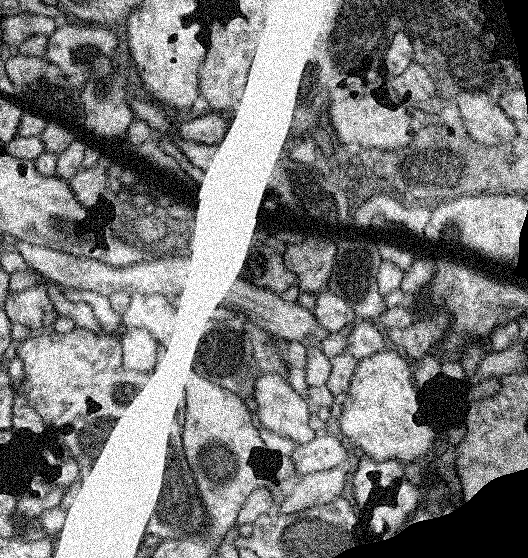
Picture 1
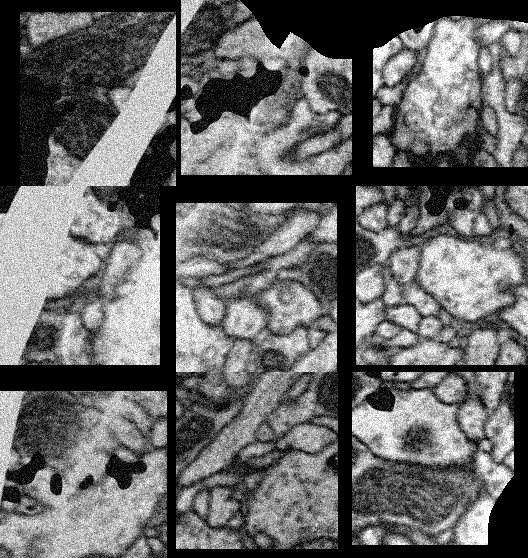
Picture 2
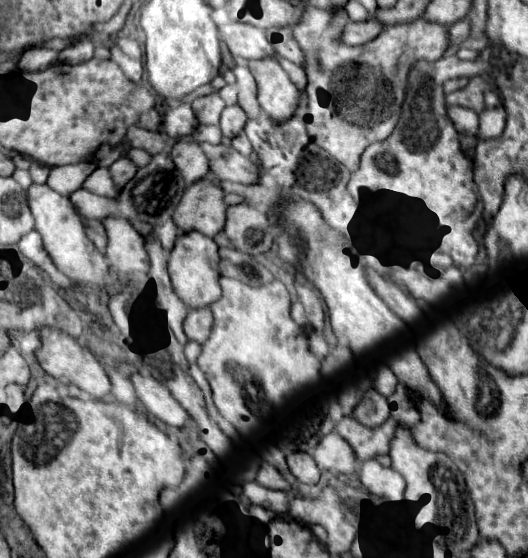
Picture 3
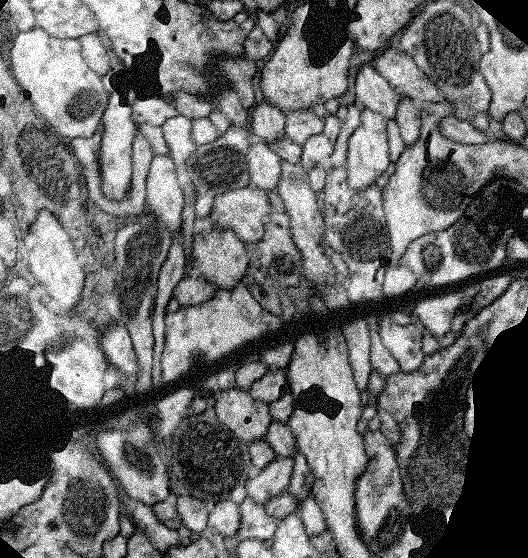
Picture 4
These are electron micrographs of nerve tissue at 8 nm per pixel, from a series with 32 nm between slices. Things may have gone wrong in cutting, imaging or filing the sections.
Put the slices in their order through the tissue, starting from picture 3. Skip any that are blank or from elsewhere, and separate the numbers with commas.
3, 4, 1, 2

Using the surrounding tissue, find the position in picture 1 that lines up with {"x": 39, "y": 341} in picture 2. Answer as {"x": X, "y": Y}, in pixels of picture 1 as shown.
{"x": 98, "y": 90}

